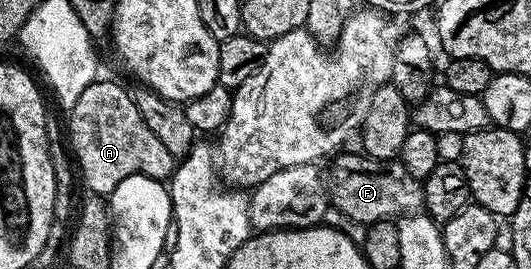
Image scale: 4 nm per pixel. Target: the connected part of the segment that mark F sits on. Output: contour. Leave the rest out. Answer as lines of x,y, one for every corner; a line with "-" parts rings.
361,151
345,152
338,152
332,158
334,161
329,173
327,169
327,196
332,208
341,212
344,218
360,227
368,227
376,221
422,212
425,204
422,182
413,178
400,160
379,162
373,157
366,157

